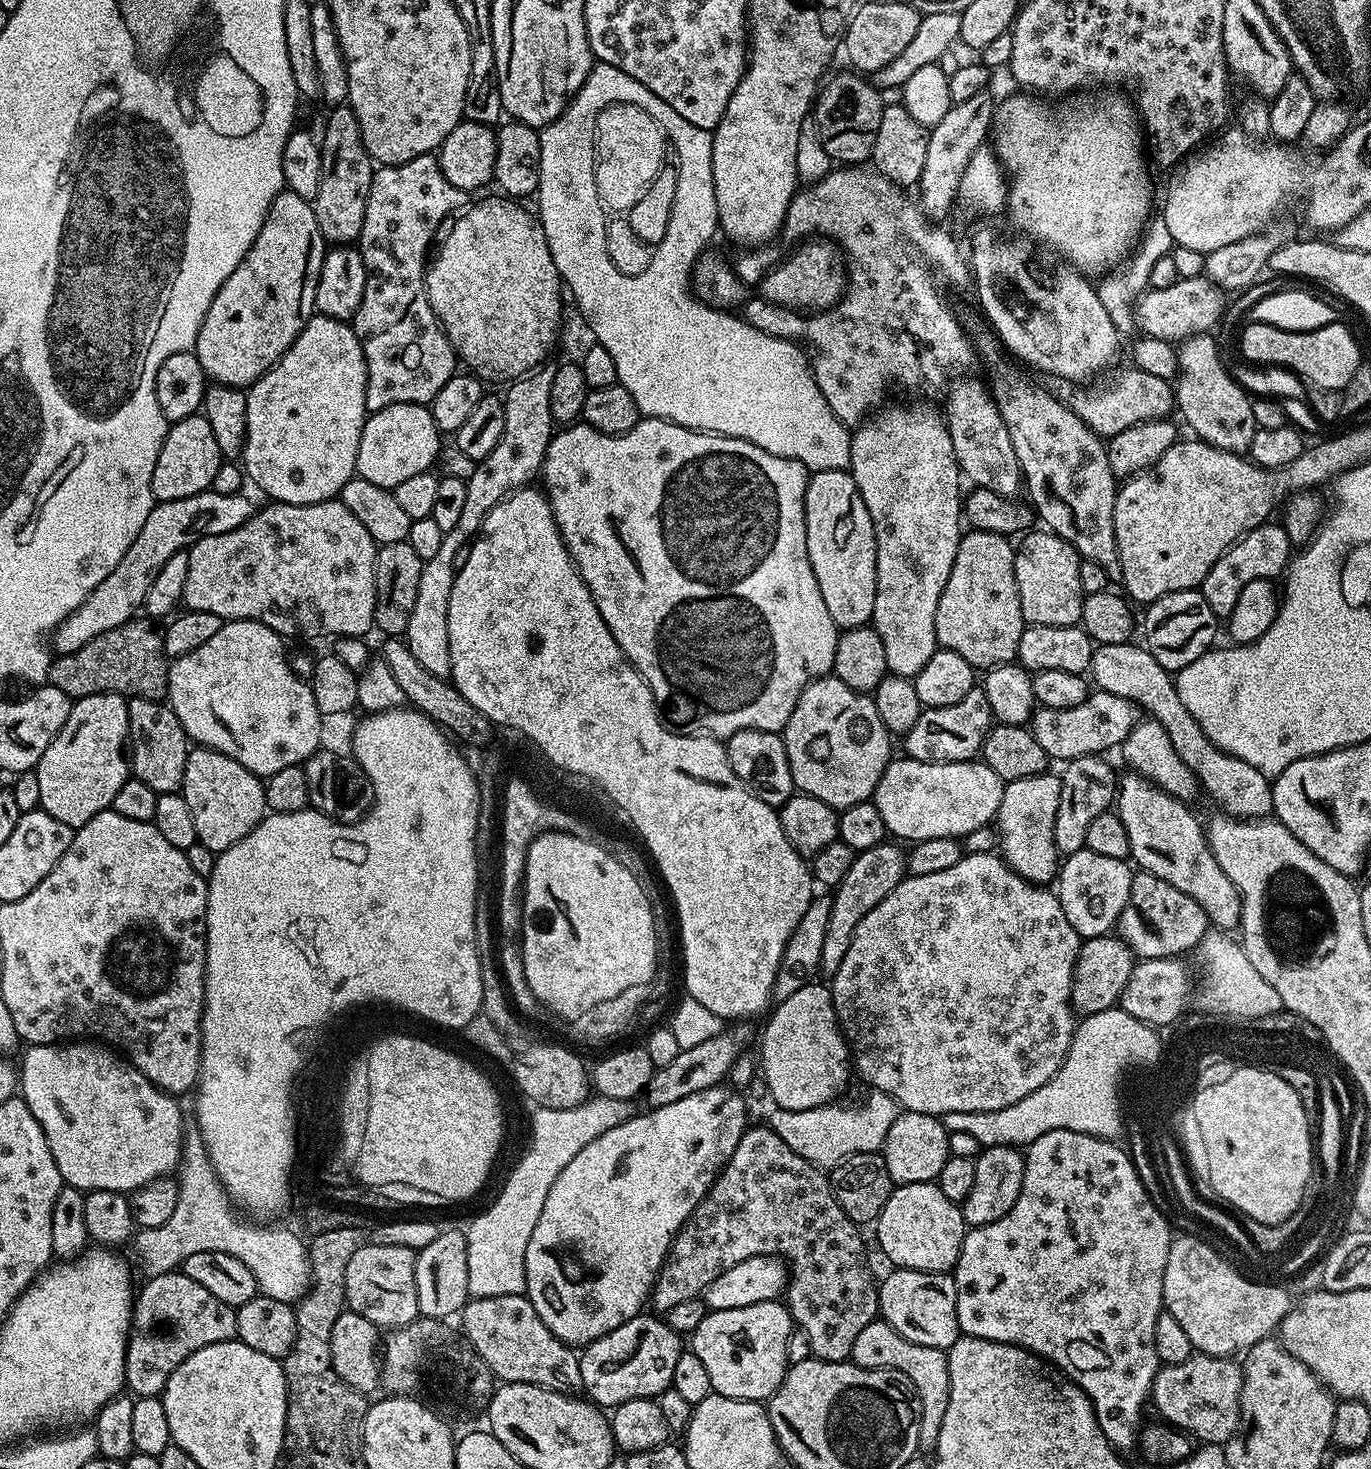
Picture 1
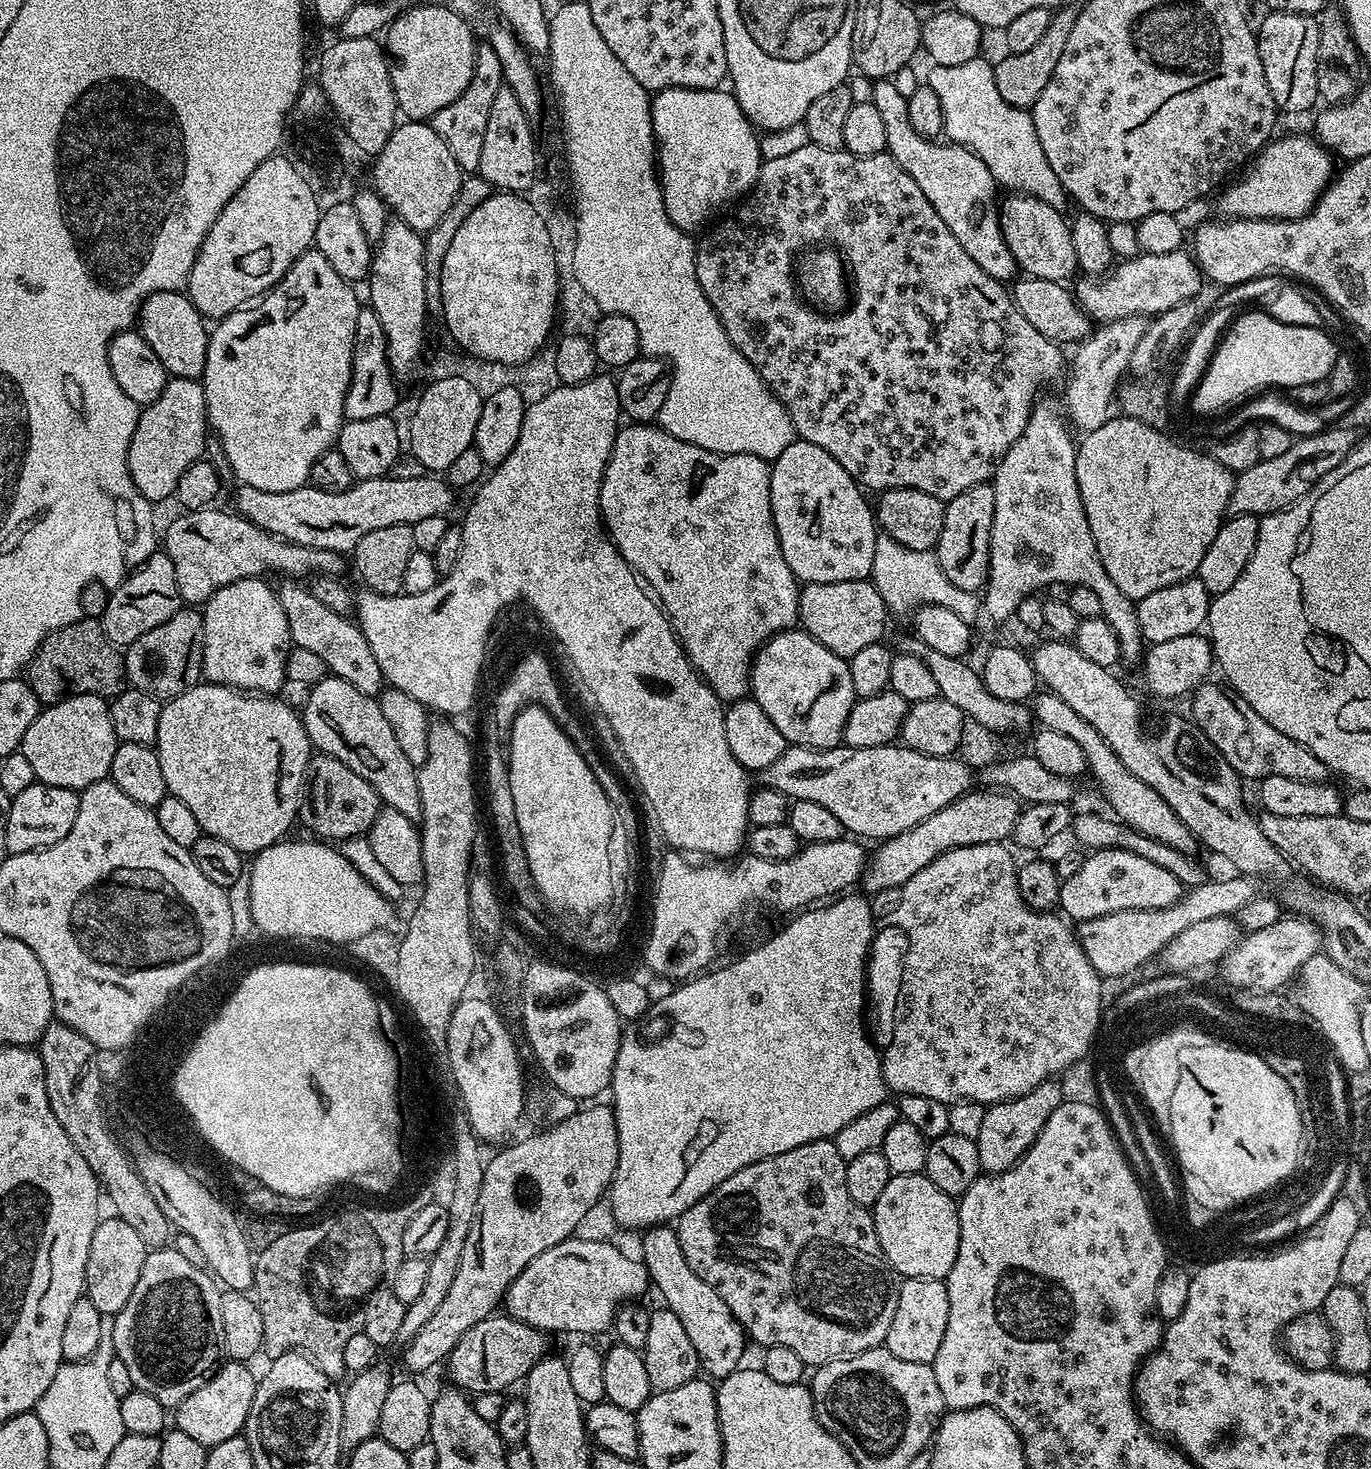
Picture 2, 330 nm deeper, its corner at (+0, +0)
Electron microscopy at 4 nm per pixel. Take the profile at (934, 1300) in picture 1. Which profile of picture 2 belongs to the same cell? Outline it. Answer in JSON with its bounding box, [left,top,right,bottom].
[886,1278,950,1364]

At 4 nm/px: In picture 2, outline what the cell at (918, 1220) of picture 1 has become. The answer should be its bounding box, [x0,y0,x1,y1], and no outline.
[870,1174,958,1281]

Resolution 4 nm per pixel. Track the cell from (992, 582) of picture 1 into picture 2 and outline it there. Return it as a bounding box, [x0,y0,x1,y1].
[934,483,994,593]

